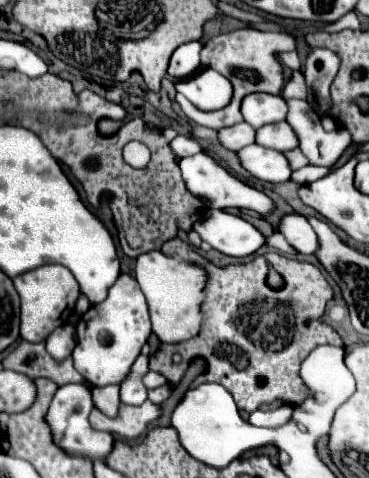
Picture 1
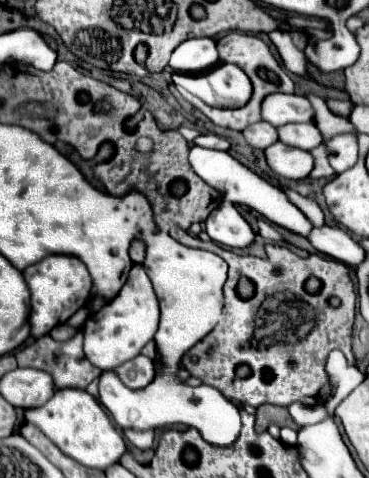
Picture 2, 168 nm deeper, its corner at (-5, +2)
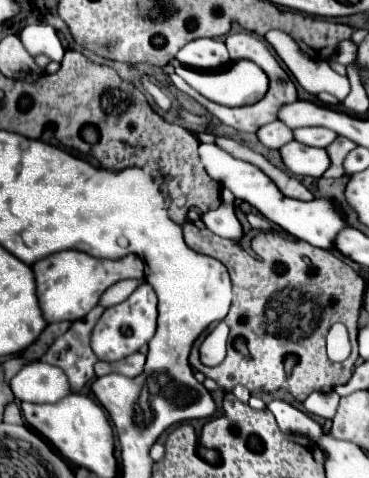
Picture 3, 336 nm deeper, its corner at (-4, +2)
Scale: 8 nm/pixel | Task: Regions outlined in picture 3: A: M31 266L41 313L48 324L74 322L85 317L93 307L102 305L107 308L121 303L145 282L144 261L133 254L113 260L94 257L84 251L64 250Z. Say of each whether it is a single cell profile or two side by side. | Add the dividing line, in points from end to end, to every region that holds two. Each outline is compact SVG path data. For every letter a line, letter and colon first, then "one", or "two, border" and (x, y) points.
A: two, border (143, 278), (123, 278), (112, 284), (100, 296), (99, 304)

